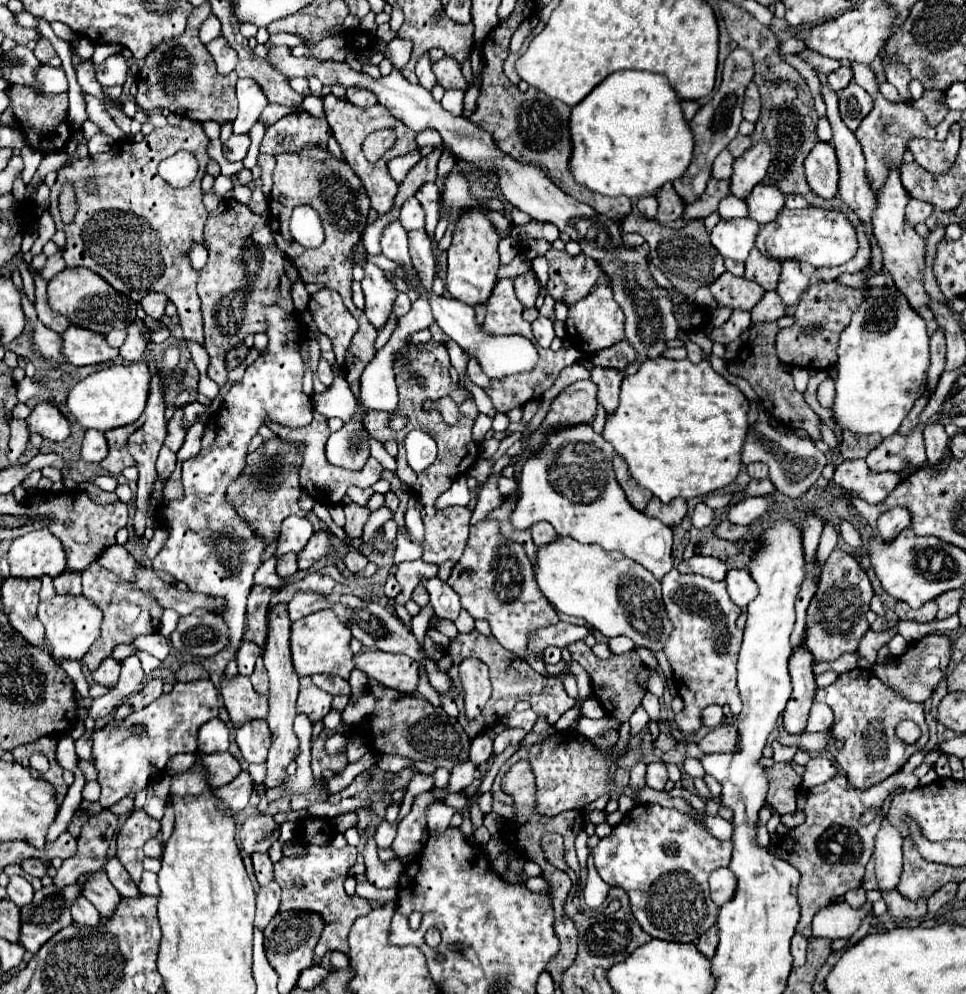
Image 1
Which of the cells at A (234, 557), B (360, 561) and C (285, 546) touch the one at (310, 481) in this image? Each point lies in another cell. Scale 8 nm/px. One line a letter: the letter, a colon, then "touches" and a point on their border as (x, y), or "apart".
A: touches (290, 429)
B: apart
C: apart

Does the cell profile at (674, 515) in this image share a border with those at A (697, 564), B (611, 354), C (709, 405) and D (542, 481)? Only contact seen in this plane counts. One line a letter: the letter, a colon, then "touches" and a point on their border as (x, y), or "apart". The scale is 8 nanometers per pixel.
A: apart
B: apart
C: touches (669, 500)
D: touches (658, 520)

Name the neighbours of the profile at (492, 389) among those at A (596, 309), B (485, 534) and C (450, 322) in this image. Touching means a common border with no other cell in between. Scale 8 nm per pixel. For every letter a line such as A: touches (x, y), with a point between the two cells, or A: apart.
A: touches (578, 350)
B: apart
C: touches (508, 375)

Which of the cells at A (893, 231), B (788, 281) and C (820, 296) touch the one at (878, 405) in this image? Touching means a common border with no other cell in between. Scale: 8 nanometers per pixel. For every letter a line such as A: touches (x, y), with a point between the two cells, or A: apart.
A: touches (912, 308)
B: apart
C: touches (844, 329)

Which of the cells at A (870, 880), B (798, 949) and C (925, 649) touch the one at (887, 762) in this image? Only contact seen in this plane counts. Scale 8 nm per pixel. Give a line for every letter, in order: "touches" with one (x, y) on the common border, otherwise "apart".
A: apart
B: apart
C: touches (894, 688)

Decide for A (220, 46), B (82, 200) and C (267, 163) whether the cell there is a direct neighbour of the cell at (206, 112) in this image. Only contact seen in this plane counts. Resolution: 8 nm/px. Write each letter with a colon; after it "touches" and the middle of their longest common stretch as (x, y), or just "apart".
A: touches (215, 62)
B: touches (190, 118)
C: apart

